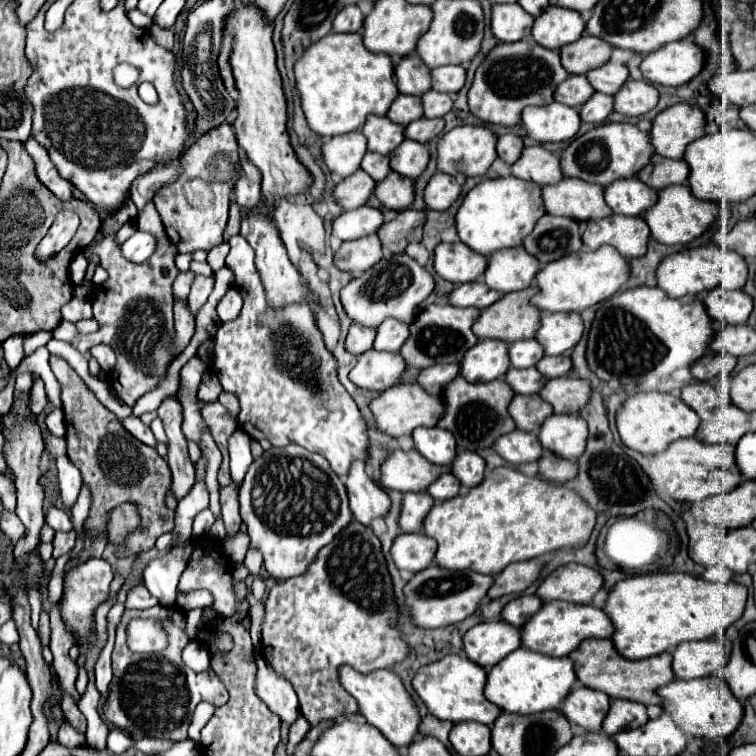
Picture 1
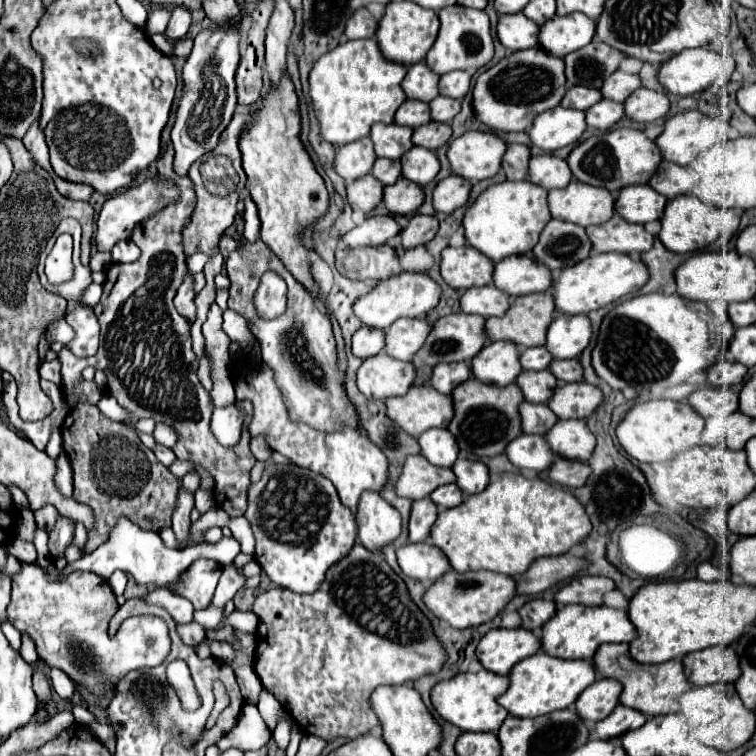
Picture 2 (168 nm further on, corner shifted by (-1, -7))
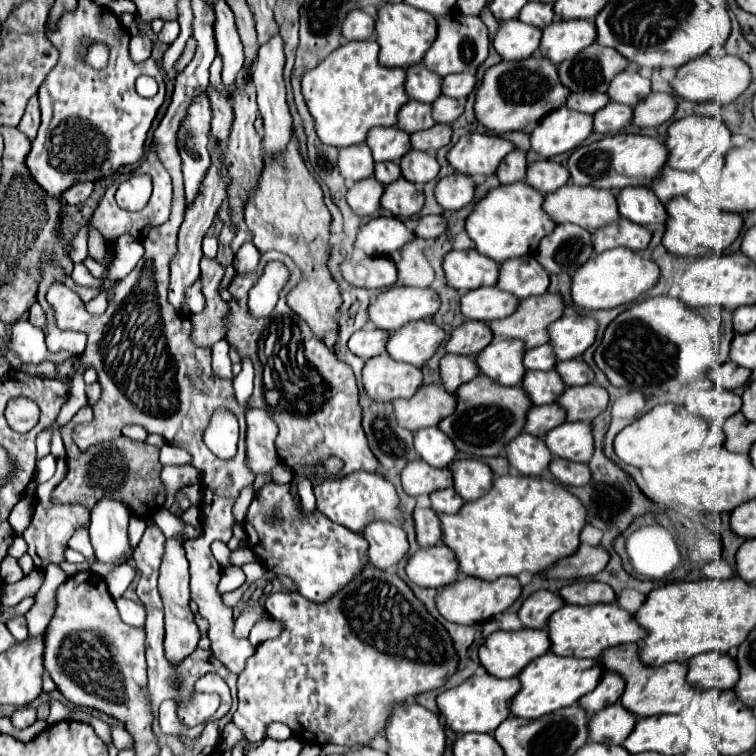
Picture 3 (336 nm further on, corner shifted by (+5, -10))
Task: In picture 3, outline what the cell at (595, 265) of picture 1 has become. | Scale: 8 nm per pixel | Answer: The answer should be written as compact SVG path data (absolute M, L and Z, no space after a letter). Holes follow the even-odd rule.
M612 248L608 252L592 256L586 264L582 264L576 270L576 274L572 276L570 296L574 306L584 310L614 308L614 306L630 304L640 294L650 290L658 282L658 276L660 276L660 270L652 260L632 252L630 248Z

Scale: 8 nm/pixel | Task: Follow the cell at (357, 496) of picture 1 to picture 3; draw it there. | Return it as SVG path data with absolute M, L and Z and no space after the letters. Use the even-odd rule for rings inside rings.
M374 520L362 530L362 536L368 542L370 564L376 568L394 568L408 552L406 532L392 522Z

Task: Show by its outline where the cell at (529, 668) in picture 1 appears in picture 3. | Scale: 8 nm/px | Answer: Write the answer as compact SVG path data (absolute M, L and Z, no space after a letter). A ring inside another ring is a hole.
M546 652L544 656L532 660L520 674L518 680L522 684L520 692L510 702L510 712L518 718L540 718L544 714L550 714L558 708L572 706L578 702L584 694L594 690L602 678L602 666L598 660L572 660L564 656L556 656L552 652Z

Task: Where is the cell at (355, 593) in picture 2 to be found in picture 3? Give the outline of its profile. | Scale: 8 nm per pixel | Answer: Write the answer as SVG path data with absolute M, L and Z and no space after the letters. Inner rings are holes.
M366 564L350 584L322 604L314 604L298 592L272 592L264 602L264 610L284 628L278 638L262 642L256 648L256 656L240 672L240 704L232 718L252 744L264 738L270 722L288 724L300 742L318 746L368 744L384 730L394 704L440 688L456 670L456 650L444 626L428 614L424 604L394 572L372 568L372 564Z

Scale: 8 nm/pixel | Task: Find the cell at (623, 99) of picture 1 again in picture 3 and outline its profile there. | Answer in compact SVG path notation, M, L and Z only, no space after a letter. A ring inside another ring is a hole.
M648 94L634 106L632 122L640 128L654 128L670 120L676 110L676 102L670 94Z

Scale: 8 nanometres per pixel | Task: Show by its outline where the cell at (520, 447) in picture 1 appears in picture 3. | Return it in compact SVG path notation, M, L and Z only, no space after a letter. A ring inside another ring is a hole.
M518 434L506 448L506 458L524 476L540 476L548 468L552 454L542 438L530 434Z

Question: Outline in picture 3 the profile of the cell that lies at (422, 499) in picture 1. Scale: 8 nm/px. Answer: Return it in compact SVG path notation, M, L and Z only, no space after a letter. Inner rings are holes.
M416 508L414 510L414 530L416 540L422 548L438 544L442 532L440 532L440 520L430 508Z

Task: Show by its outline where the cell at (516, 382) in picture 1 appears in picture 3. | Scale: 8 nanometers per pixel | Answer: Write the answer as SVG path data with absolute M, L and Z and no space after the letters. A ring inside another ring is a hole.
M528 370L524 374L522 388L532 404L552 404L560 396L560 392L564 392L564 384L556 370L550 372Z

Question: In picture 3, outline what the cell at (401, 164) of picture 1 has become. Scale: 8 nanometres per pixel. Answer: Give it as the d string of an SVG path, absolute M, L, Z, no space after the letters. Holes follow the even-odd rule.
M410 150L402 162L402 176L412 182L412 184L426 184L430 180L434 180L438 176L438 162L434 156L426 154L426 152L418 152L418 150Z

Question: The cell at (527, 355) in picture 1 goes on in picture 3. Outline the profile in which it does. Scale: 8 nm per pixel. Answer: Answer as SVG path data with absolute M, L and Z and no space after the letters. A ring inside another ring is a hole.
M548 344L526 350L524 366L528 370L552 370L556 364L556 356L552 356L552 348Z

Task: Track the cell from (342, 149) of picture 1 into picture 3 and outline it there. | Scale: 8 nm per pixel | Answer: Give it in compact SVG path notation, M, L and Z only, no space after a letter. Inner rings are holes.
M356 144L342 148L338 154L338 170L342 178L358 182L374 174L374 160L368 144Z

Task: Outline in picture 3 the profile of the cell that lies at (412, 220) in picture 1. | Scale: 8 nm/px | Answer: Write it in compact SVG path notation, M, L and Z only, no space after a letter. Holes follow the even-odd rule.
M422 216L414 228L416 238L438 238L446 230L446 220L442 216Z

